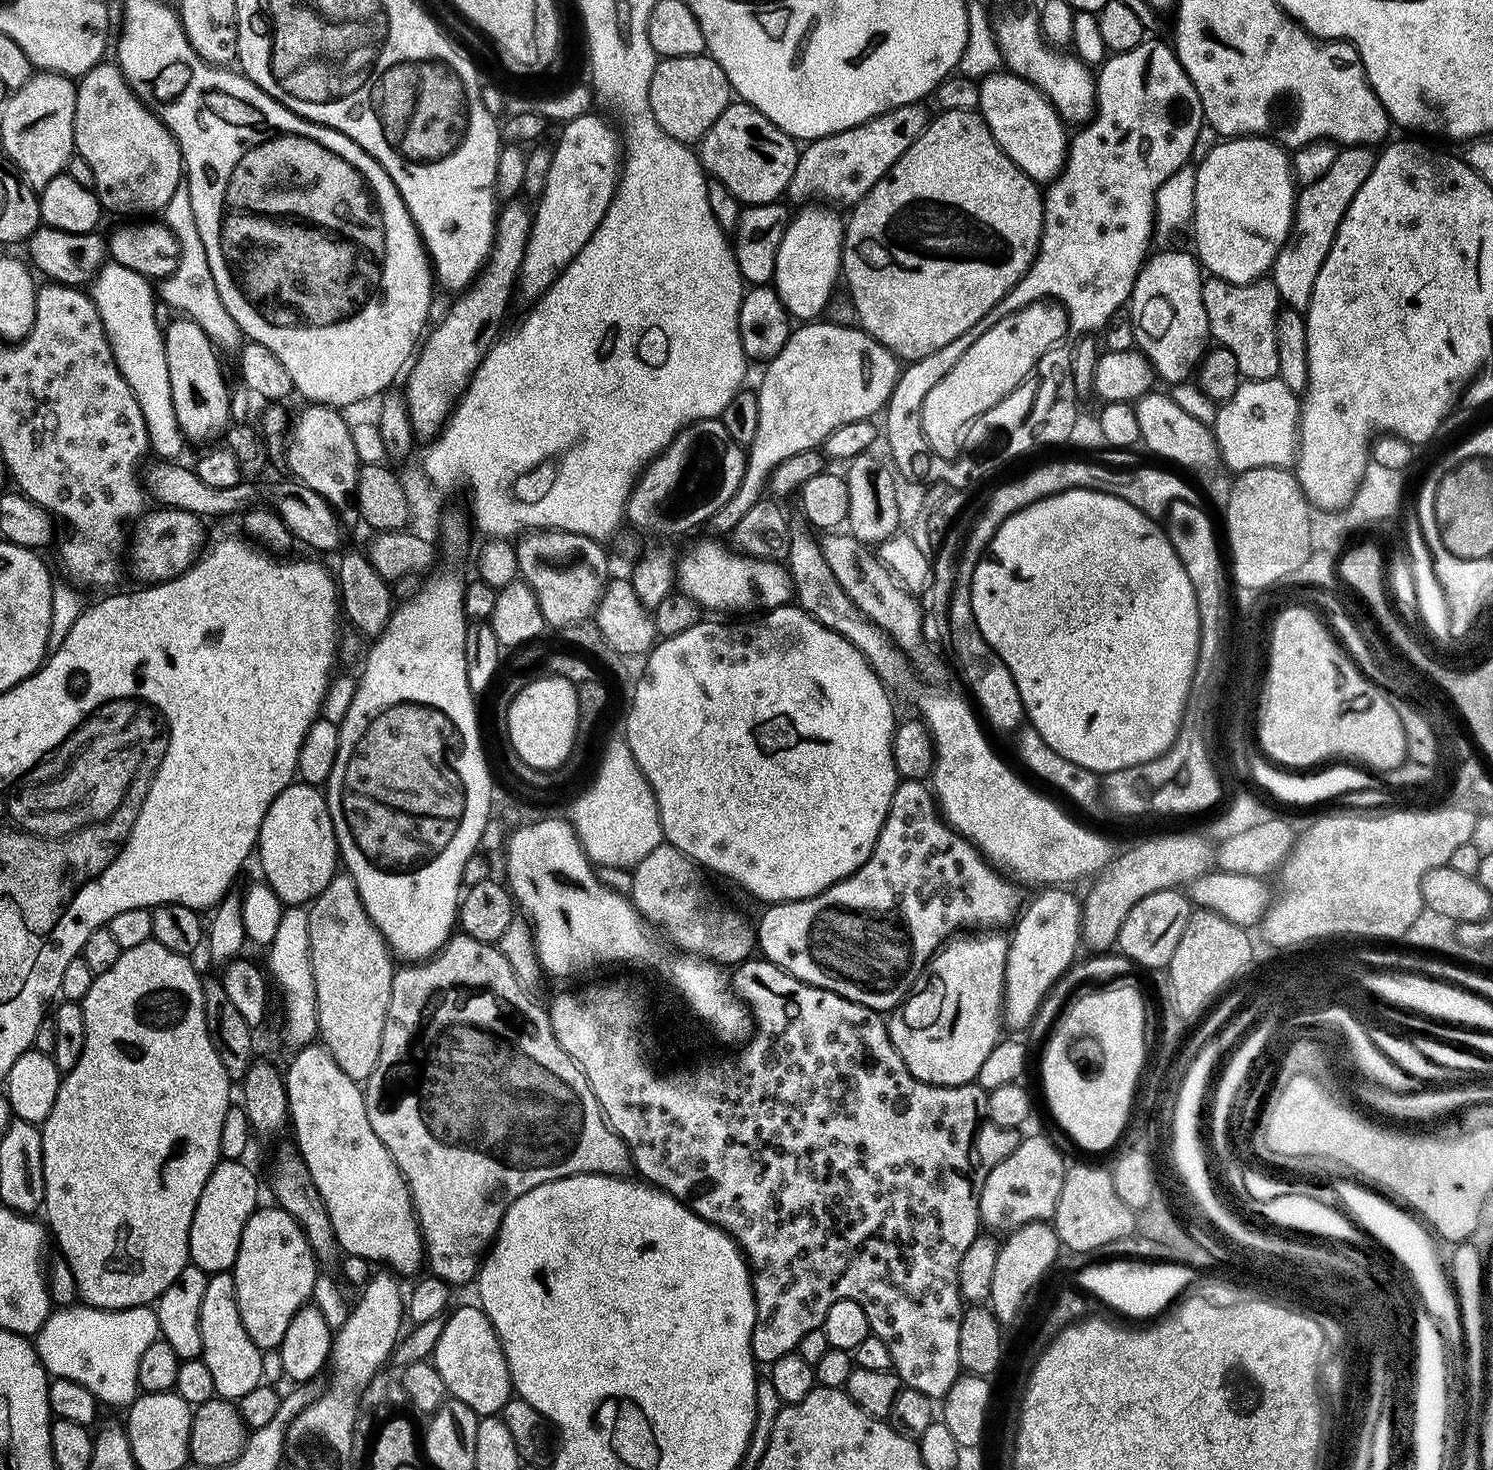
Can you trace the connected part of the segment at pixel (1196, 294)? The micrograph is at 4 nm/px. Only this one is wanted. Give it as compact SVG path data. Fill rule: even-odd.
M1191 251L1155 252L1144 261L1130 297L1130 315L1136 325L1135 347L1152 363L1153 373L1168 384L1180 384L1197 371L1210 348L1207 331L1192 332L1207 325L1202 306L1202 265Z

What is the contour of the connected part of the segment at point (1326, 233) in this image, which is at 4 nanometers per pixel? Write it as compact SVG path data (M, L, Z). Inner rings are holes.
M1362 144L1341 147L1330 170L1312 185L1299 189L1296 209L1292 212L1292 230L1270 269L1270 279L1274 286L1278 286L1280 299L1289 309L1307 309L1314 294L1318 270L1322 270L1326 254L1330 254L1330 246L1338 234L1338 226L1350 202L1354 202L1354 194L1358 194L1358 190L1362 190L1362 182L1370 178L1370 170L1374 170L1376 157L1377 153L1371 147Z

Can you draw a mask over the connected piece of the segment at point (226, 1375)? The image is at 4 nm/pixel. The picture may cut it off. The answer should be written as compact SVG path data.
M231 1271L213 1272L209 1275L206 1290L202 1293L200 1333L200 1356L214 1378L217 1397L238 1402L242 1394L250 1394L250 1390L254 1390L254 1386L258 1386L265 1379L265 1353L252 1341L250 1334L246 1334L246 1326L242 1326L242 1314L238 1314L236 1305L236 1283Z

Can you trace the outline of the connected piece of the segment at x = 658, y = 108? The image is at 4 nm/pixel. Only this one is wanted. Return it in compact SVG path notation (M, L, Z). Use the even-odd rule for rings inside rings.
M701 54L699 56L666 56L657 59L656 69L650 78L650 110L660 129L670 138L689 146L695 145L706 134L706 130L710 130L710 126L718 122L722 110L726 110L733 100L734 93L722 66L718 66L718 62L711 56Z

